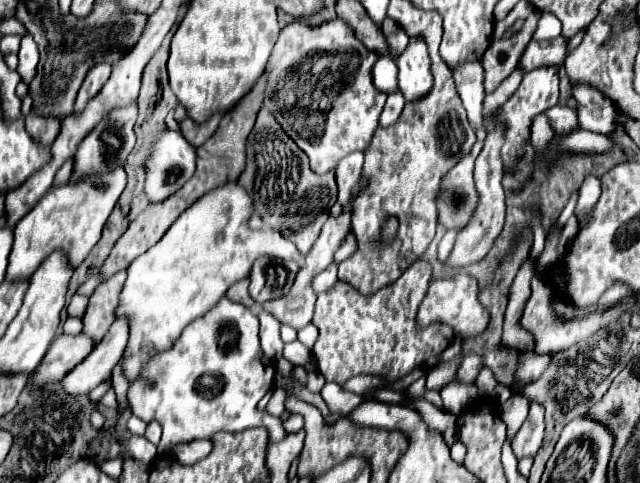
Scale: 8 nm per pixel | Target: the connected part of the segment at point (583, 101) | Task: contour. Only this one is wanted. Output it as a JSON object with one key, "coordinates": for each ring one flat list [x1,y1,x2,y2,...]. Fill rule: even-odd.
{"coordinates":[[578,85,572,89,578,103,578,123,582,129,594,133,610,133,616,127,616,107,606,95,588,85]]}

